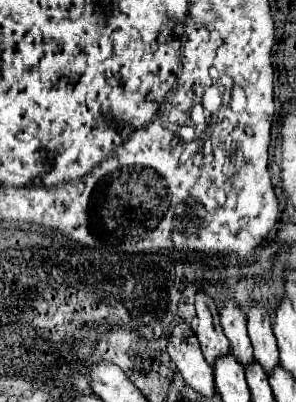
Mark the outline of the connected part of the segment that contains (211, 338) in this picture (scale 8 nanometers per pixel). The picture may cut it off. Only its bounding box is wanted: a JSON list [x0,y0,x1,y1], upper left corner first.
[193,293,231,365]

